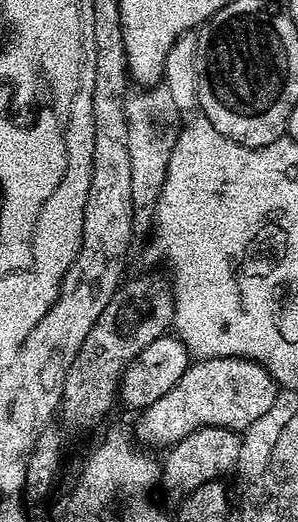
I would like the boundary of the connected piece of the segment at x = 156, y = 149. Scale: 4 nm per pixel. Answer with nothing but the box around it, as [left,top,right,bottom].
[125,86,183,237]

